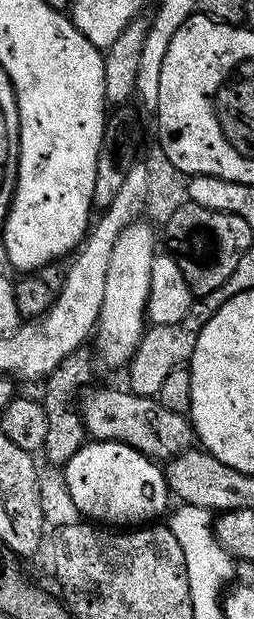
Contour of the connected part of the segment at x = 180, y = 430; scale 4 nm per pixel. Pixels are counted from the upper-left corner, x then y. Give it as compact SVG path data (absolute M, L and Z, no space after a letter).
M96 387L81 396L82 403L80 399L82 423L91 440L107 439L113 443L126 443L155 461L169 460L179 451L188 451L195 446L193 423L186 415L164 409L157 397L137 395L129 389L117 391L114 387Z

